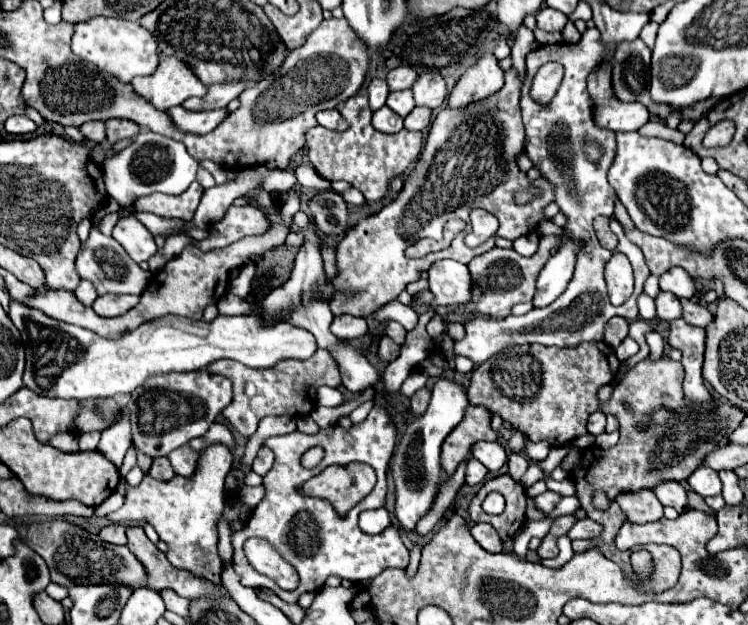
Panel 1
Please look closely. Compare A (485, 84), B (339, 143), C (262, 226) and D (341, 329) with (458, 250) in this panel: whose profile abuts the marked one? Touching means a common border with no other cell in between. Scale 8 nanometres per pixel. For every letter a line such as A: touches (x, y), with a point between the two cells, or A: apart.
A: touches (481, 100)
B: touches (416, 160)
C: apart
D: touches (351, 314)

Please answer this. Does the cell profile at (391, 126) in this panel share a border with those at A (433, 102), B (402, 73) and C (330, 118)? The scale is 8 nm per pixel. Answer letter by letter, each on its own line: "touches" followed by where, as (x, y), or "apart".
A: apart
B: apart
C: apart

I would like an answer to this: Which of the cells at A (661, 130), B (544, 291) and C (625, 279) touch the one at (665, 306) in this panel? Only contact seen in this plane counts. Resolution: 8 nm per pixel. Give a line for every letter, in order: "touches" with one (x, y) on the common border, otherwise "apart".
A: apart
B: apart
C: apart

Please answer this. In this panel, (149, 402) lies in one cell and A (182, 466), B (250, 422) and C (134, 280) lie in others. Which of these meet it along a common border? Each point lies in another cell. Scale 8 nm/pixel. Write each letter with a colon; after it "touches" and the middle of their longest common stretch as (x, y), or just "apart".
A: touches (176, 448)
B: touches (229, 380)
C: apart

